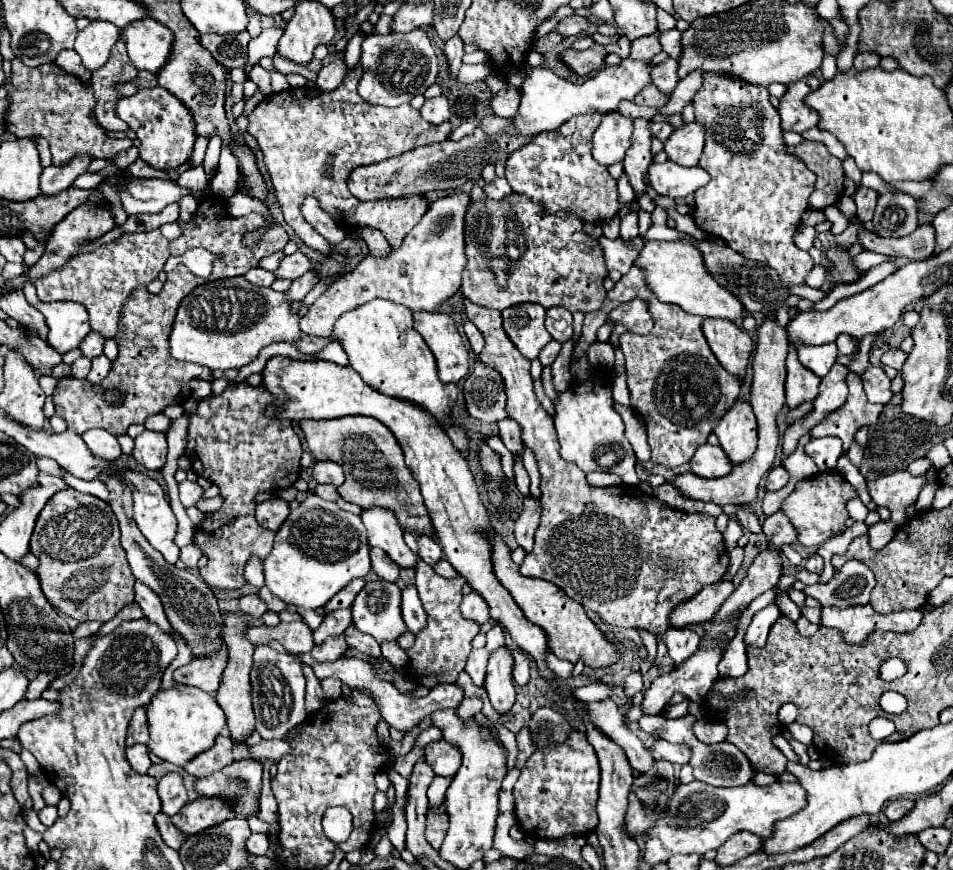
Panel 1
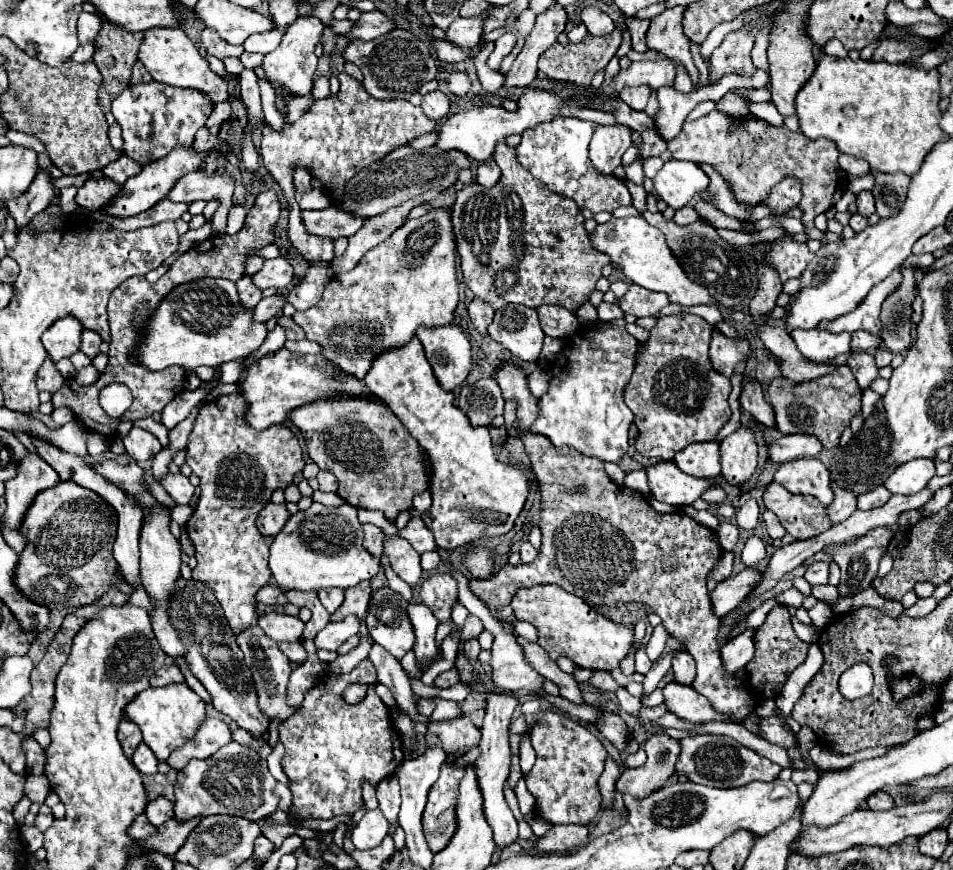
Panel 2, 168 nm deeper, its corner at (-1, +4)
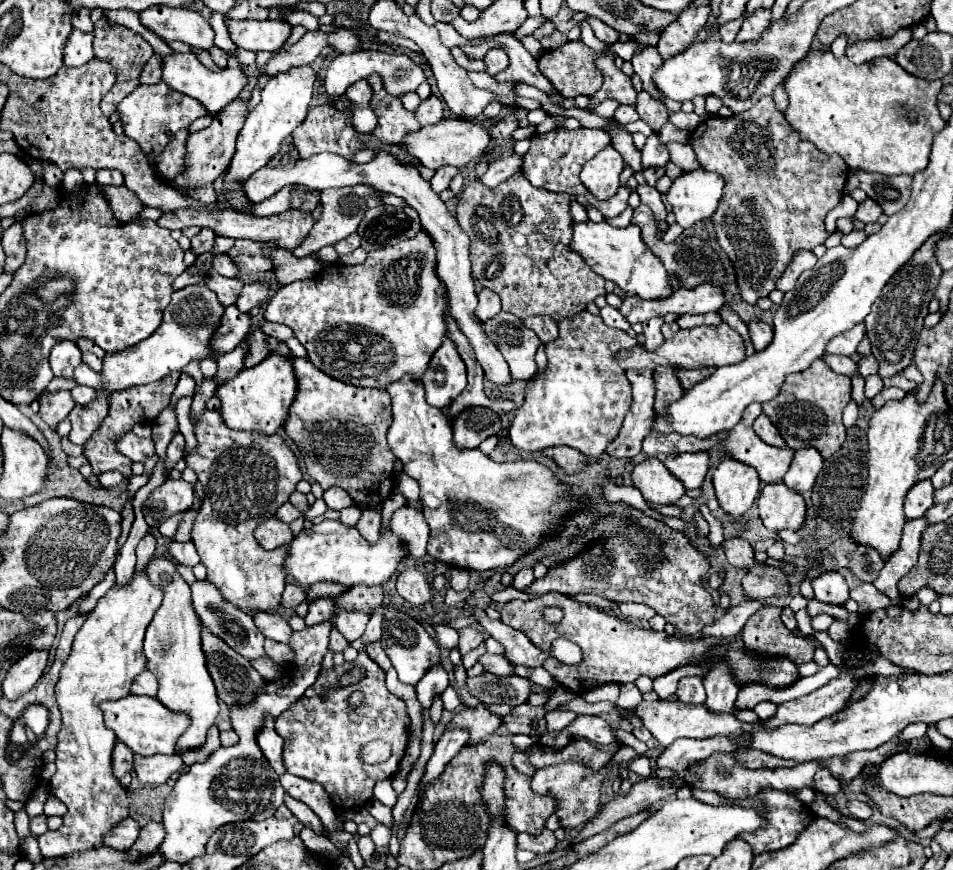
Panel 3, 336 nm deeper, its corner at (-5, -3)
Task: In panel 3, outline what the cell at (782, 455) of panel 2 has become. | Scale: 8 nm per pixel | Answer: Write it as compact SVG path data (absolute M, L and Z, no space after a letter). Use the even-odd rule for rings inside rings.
M750 404L746 408L740 424L736 424L736 428L732 428L724 438L724 448L732 458L754 466L762 482L780 482L788 472L796 450L768 446L754 434L752 422L760 410L760 404Z

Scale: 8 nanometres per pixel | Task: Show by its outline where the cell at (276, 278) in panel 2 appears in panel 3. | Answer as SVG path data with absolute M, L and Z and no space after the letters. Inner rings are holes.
M256 280L256 282L250 282L244 286L236 304L242 312L250 312L256 304L266 304L268 298L270 298L270 282Z

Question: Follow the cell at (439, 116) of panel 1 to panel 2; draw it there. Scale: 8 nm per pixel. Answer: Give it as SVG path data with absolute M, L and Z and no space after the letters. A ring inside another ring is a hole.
M432 91L428 95L422 97L422 103L420 103L424 115L428 119L434 119L434 121L442 121L446 115L448 115L448 109L450 109L450 101L444 93L440 91Z

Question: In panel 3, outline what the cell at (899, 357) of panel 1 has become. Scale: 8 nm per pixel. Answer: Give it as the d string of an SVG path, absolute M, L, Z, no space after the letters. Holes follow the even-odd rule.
M864 356L860 362L860 376L870 376L870 374L878 374L878 368L880 368L880 364L878 364L878 360L874 358L874 356Z

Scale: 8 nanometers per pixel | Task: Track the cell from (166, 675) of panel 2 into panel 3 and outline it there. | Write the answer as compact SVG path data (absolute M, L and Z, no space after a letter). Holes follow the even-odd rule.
M142 672L136 676L132 684L132 694L146 694L146 696L156 696L158 692L158 680L152 672Z

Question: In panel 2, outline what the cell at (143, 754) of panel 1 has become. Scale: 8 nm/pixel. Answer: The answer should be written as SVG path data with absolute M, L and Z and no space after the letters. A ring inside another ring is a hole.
M140 743L136 747L136 753L132 755L132 763L136 765L136 769L144 775L154 775L158 771L158 759L156 755L148 749L148 745Z

